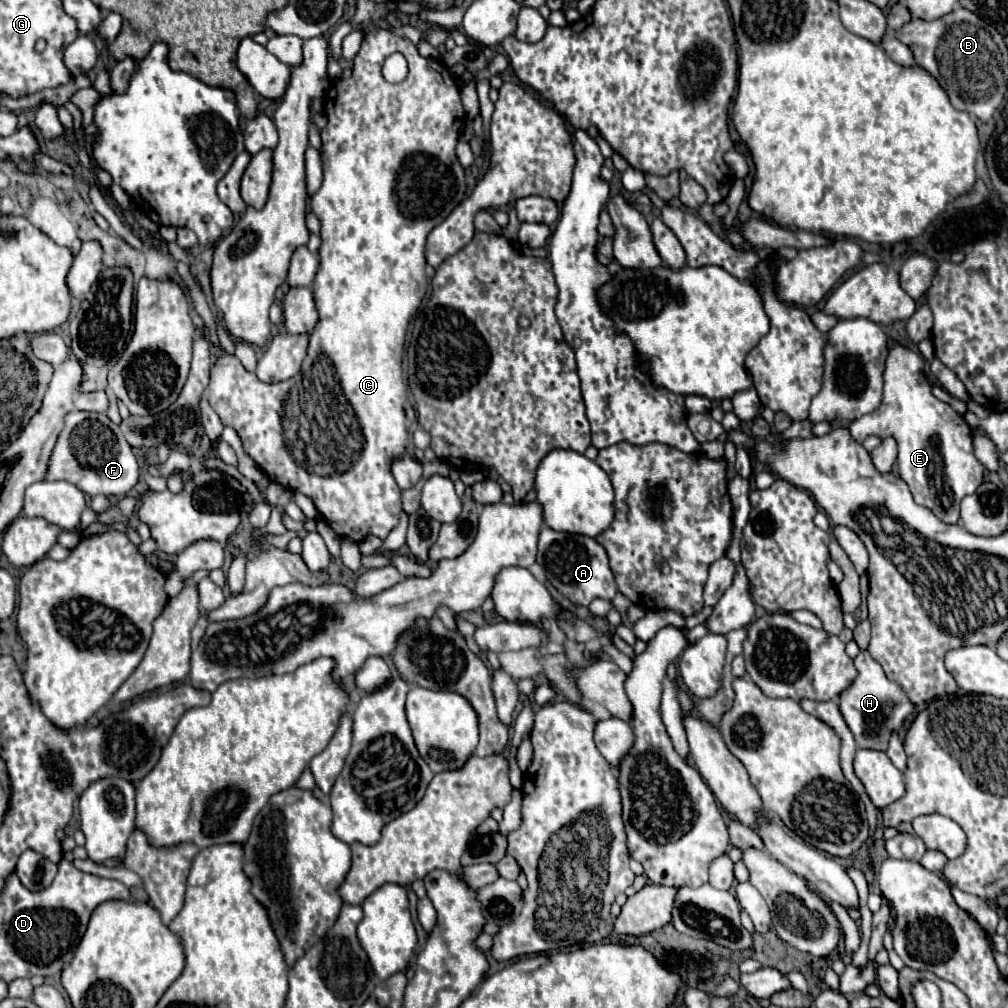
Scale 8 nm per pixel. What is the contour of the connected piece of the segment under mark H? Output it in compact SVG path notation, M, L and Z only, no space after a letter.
M867 650L859 652L859 656L855 658L855 668L859 672L855 682L847 690L843 690L839 696L841 714L849 730L853 732L859 748L885 750L891 732L903 726L905 718L913 712L913 704L907 700L905 692L885 676L881 664L875 662Z

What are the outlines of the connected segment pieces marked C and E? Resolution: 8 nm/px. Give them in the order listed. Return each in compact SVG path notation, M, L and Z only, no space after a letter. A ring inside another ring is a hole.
M375 28L365 36L359 54L353 60L353 76L347 78L345 84L339 80L327 90L325 114L329 120L321 130L325 178L321 188L311 196L311 210L321 220L323 240L319 248L321 264L313 282L319 322L309 336L309 350L301 370L307 372L311 360L315 360L319 352L327 352L327 356L335 360L342 391L347 392L347 398L355 404L355 412L359 412L359 420L363 420L366 441L363 456L339 476L303 472L303 468L291 460L291 452L285 445L281 426L283 392L269 392L269 384L263 384L255 372L243 368L237 356L223 350L211 368L211 382L205 388L205 396L221 422L237 430L245 450L271 482L309 496L337 534L355 542L363 542L369 534L385 540L397 526L401 512L401 490L391 476L391 460L399 456L399 452L405 452L407 446L403 410L407 388L401 380L403 344L409 320L419 308L429 284L425 276L425 238L465 200L465 170L455 154L465 110L459 88L447 66L433 58L423 58L409 38L395 36L391 30ZM393 52L401 52L409 62L409 74L399 84L389 84L381 74L383 60Z
M893 346L889 350L885 374L883 374L885 388L883 388L881 406L877 410L869 412L867 416L861 416L859 420L853 420L849 424L849 428L851 428L851 436L855 436L855 440L859 440L859 442L863 442L865 436L871 436L871 434L893 436L899 446L899 456L897 456L899 476L907 482L915 502L929 508L945 524L959 524L959 520L961 520L959 504L967 494L973 494L983 484L985 466L975 458L973 436L971 436L969 424L949 404L937 400L931 394L929 386L923 386L919 382L921 368L923 368L923 360L915 352L911 352L909 348L903 348L903 346Z

